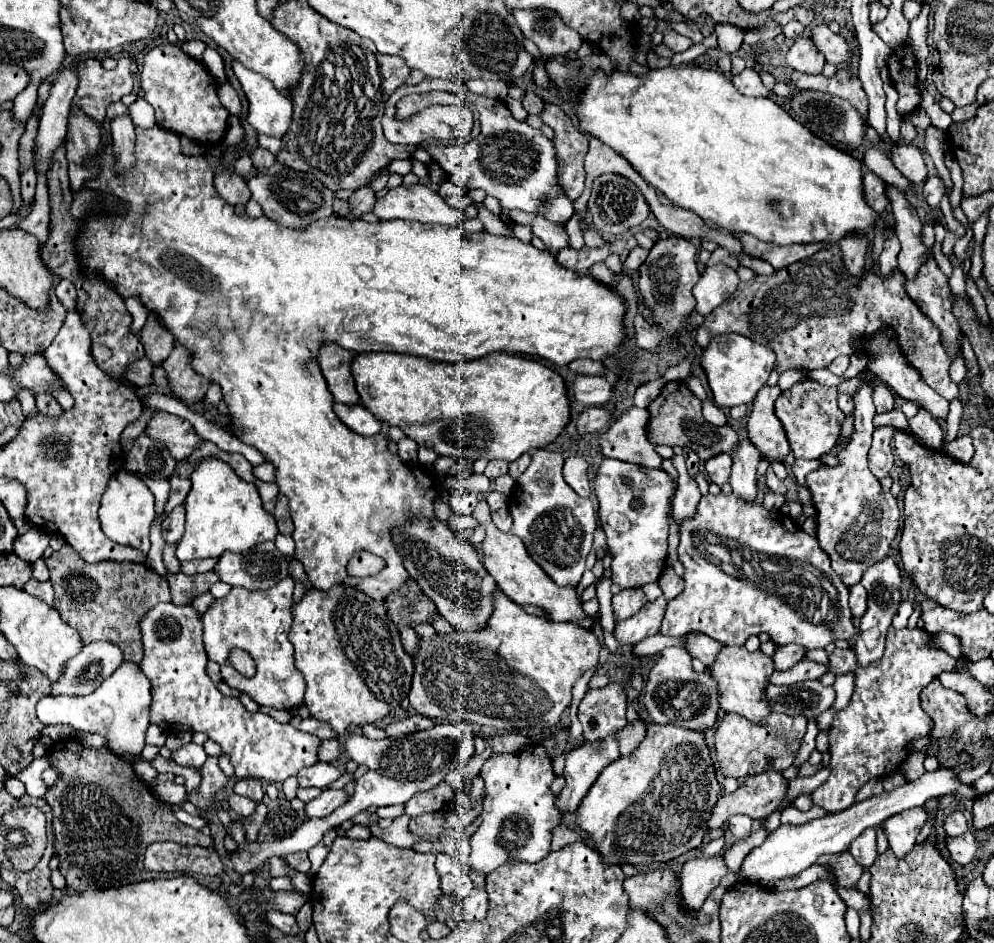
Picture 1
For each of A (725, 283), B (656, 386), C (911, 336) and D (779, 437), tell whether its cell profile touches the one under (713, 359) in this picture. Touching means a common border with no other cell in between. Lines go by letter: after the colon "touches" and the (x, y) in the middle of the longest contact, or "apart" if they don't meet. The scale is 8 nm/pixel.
A: apart
B: apart
C: touches (748, 338)
D: touches (756, 394)

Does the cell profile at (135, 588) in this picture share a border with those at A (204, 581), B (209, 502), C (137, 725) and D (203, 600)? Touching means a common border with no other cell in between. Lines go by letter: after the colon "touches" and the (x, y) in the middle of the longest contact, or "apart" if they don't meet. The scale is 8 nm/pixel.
A: touches (169, 589)
B: apart
C: touches (131, 662)
D: apart

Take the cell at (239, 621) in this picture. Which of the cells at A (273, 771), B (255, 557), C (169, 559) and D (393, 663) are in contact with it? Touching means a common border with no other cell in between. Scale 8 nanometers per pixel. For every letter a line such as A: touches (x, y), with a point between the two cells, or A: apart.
A: touches (202, 637)
B: touches (259, 589)
C: apart
D: touches (293, 653)

